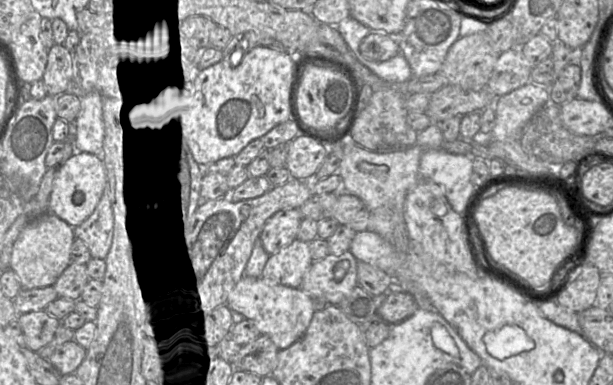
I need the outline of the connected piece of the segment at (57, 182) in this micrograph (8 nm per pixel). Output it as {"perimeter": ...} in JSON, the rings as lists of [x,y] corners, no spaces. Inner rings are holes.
{"perimeter":[[[83,151],[75,152],[55,170],[49,209],[76,228],[94,212],[105,190],[106,182],[106,169],[100,156]]]}

